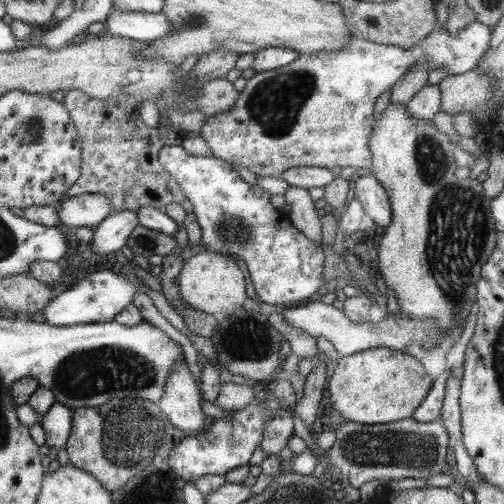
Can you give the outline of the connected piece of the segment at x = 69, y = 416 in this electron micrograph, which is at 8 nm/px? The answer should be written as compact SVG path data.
M54 402L50 410L40 418L40 423L45 430L48 446L56 450L66 448L73 425L73 410L70 407Z

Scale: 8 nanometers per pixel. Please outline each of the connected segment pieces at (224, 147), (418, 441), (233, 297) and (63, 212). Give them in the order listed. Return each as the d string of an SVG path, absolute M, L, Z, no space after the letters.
M477 20L458 35L450 35L447 30L434 30L408 50L400 46L350 37L350 41L342 49L300 55L286 66L256 72L247 80L246 86L230 110L208 117L208 122L200 129L200 137L207 141L214 157L223 161L232 160L234 164L240 164L258 176L278 178L288 167L296 166L331 170L335 166L351 166L354 169L367 168L370 171L373 163L370 137L374 131L372 123L375 121L372 112L378 97L390 90L416 63L426 65L428 72L444 65L450 75L475 70L478 61L490 47L490 39L491 28Z
M413 417L386 424L364 424L354 421L343 422L336 429L336 443L328 449L329 462L343 476L351 479L351 485L359 489L369 480L400 480L402 478L428 479L432 475L451 471L449 436L442 417L423 423Z
M205 250L186 260L183 271L177 278L177 285L181 298L190 307L208 314L242 308L246 299L249 298L246 294L244 274L235 260L231 260L224 254Z
M104 193L81 194L63 198L56 204L60 223L67 227L98 227L112 213L110 199Z

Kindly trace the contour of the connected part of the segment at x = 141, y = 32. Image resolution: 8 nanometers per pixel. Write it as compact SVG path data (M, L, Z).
M116 10L108 14L104 34L112 37L126 37L135 41L150 42L156 38L168 37L173 30L168 17L160 11L149 13L134 10Z

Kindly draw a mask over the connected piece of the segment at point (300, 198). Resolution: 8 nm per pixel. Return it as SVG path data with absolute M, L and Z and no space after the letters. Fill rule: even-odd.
M289 185L285 192L286 203L290 204L289 223L312 240L316 246L323 244L321 212L314 207L314 201L306 189Z

